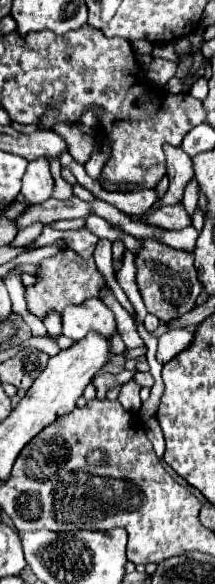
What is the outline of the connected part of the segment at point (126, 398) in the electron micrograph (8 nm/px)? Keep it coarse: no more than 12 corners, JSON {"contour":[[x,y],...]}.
{"contour":[[136,380],[122,384],[120,398],[126,410],[140,408],[140,384]]}

